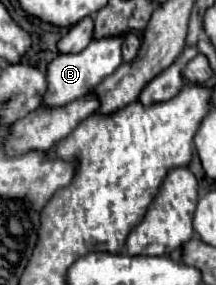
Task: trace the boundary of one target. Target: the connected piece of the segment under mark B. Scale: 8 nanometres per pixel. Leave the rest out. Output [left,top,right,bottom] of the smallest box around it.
[43,36,123,106]

